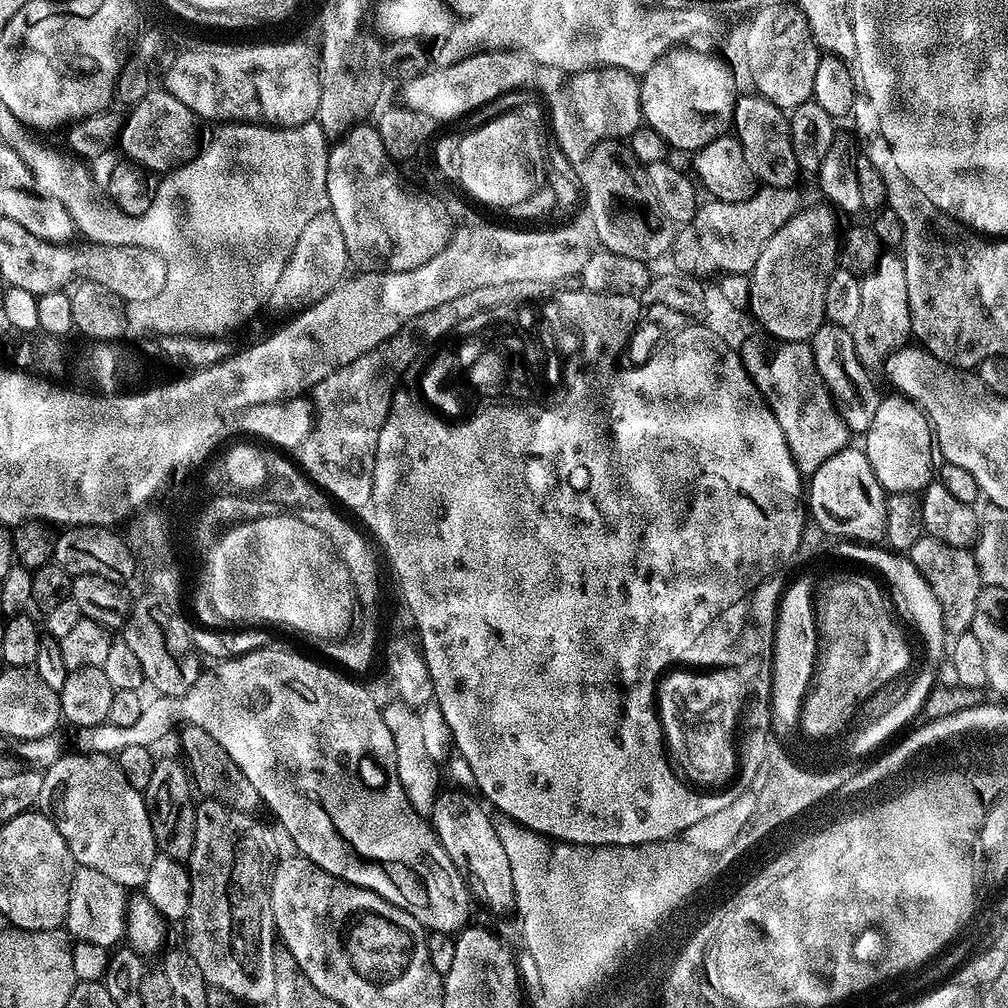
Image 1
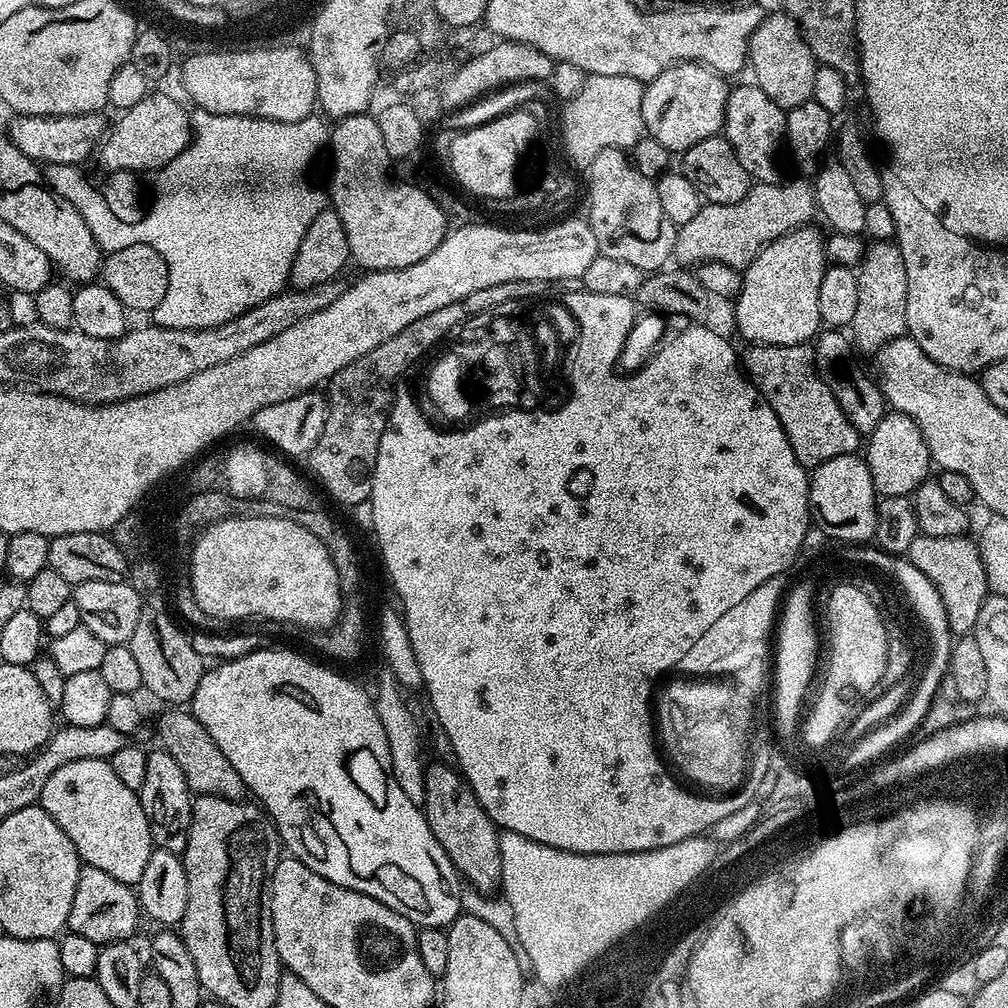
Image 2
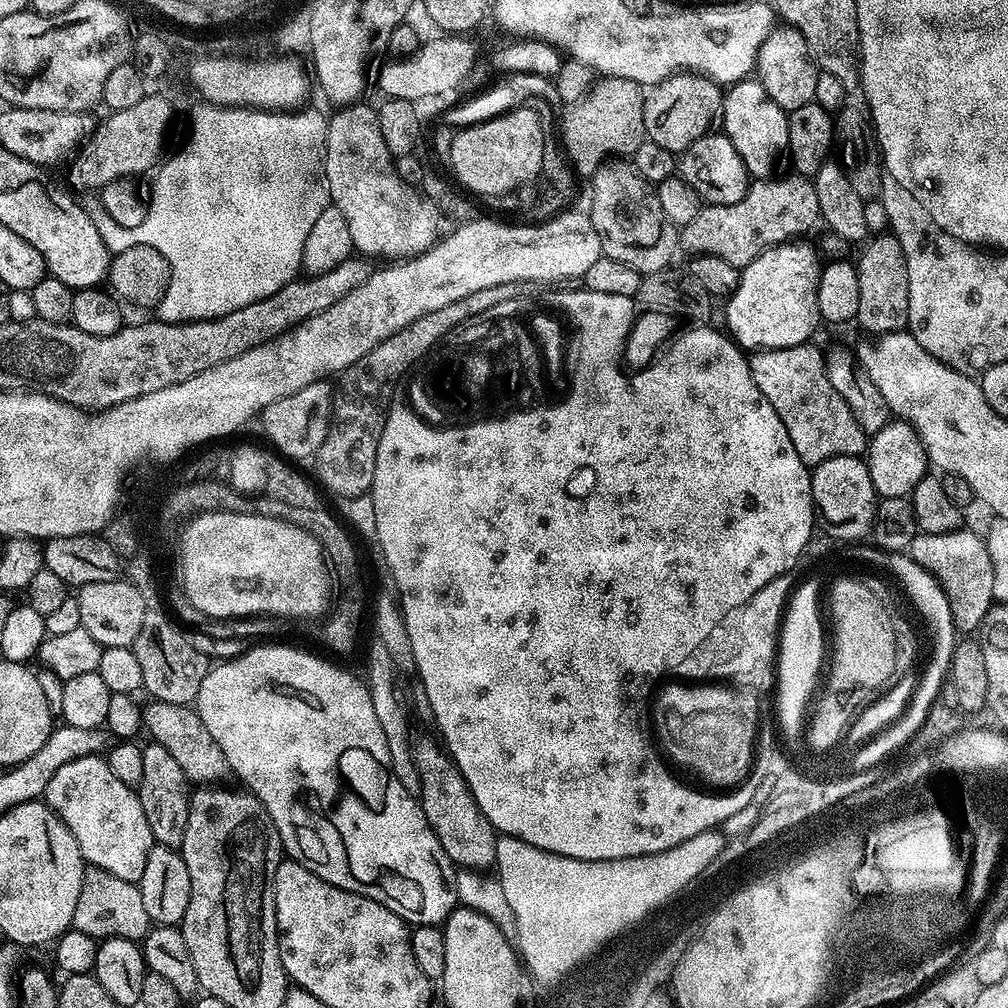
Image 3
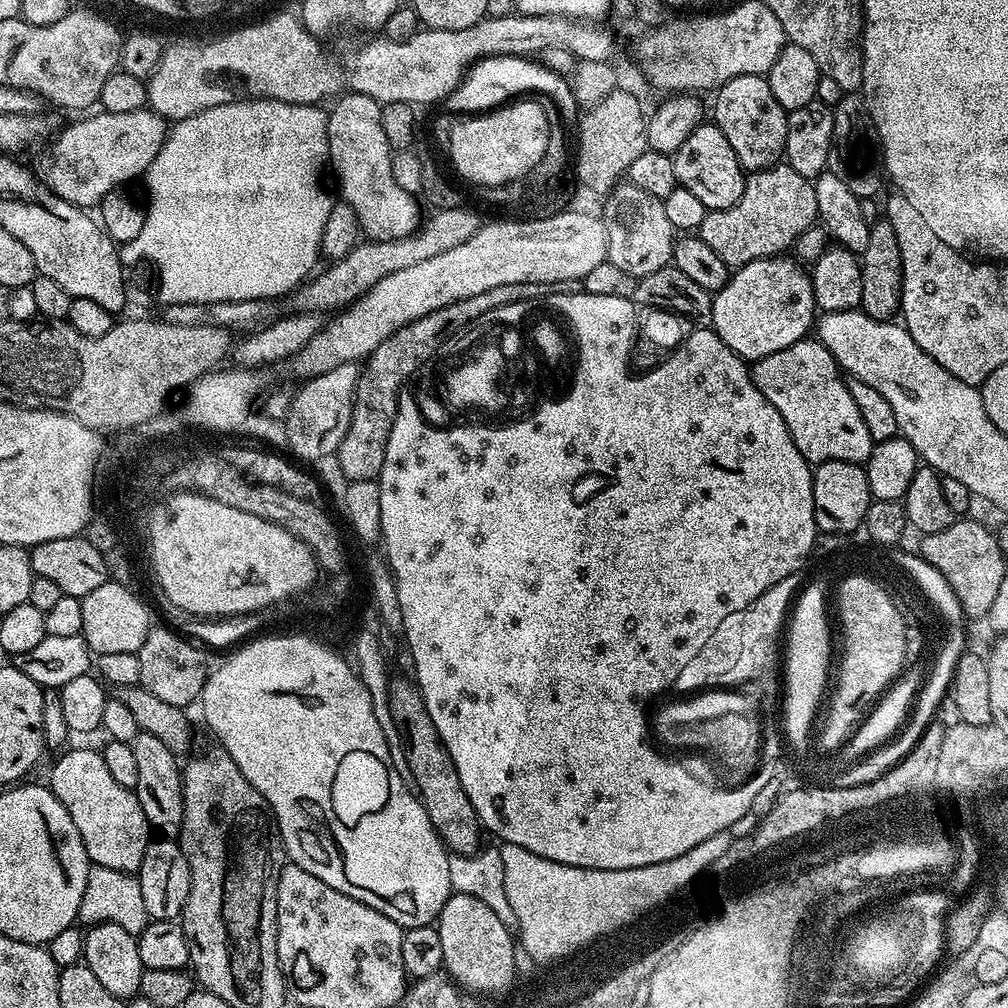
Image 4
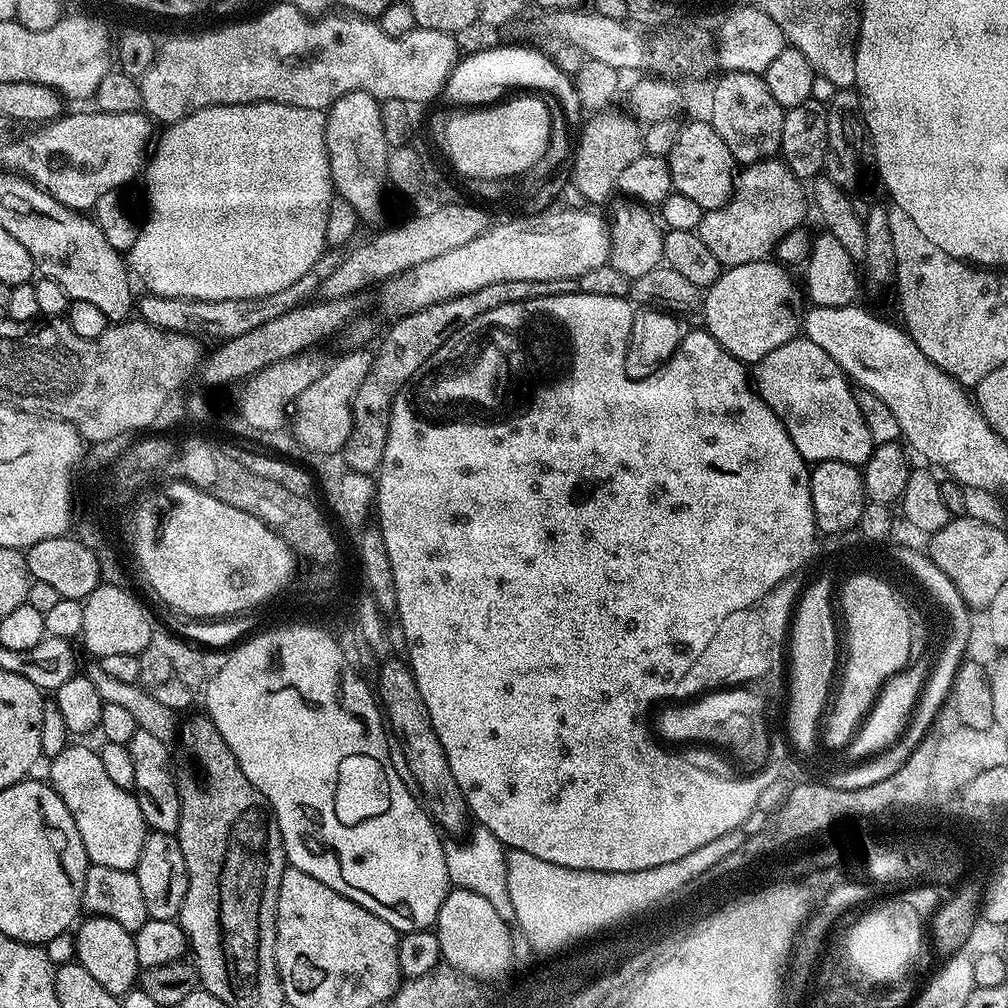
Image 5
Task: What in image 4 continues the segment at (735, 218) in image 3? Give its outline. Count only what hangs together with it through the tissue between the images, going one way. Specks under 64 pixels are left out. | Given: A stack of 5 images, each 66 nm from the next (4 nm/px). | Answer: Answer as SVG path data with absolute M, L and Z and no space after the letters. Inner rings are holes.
M780 162L771 168L751 173L744 181L743 198L734 202L734 206L705 211L698 234L702 242L706 242L706 246L710 246L710 250L714 250L714 254L728 264L729 269L735 270L755 260L766 260L770 256L787 253L796 239L817 223L817 210L815 183L802 178L802 174L798 174L798 170L794 170L787 162Z

